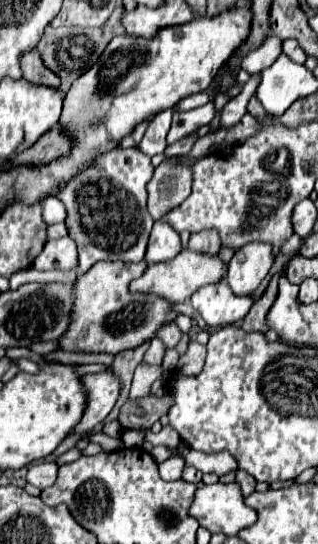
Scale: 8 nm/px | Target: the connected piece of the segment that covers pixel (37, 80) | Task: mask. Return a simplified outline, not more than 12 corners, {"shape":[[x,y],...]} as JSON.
{"shape":[[35,49],[21,57],[23,79],[59,89],[59,77]]}

